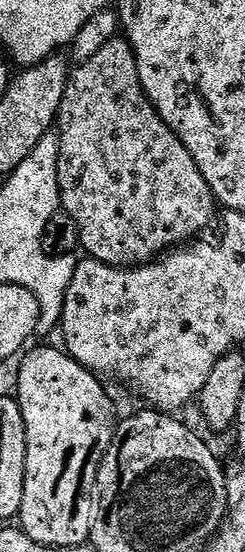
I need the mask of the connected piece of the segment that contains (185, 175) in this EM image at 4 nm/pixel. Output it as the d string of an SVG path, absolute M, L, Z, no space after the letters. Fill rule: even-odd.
M116 36L105 44L103 48L100 48L99 52L95 53L95 56L91 56L86 62L80 63L72 71L69 87L65 89L65 99L61 105L59 133L61 136L61 159L57 165L57 179L61 185L61 210L77 221L77 229L81 231L80 245L83 250L85 246L86 251L84 253L88 257L98 258L99 261L110 264L116 263L121 259L128 260L133 264L152 262L170 248L180 247L182 244L196 239L200 235L197 233L204 226L212 224L213 213L219 209L218 203L215 201L214 187L200 174L191 152L177 138L177 134L164 122L161 116L157 114L156 106L149 101L149 95L145 87L141 85L141 77L137 71L137 51L132 49L124 37Z

